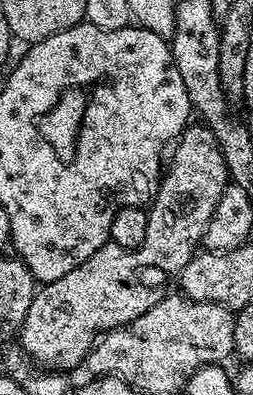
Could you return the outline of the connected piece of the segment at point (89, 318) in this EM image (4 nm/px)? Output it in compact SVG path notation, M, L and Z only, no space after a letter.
M203 123L189 124L175 142L170 160L160 178L160 185L156 188L156 195L150 202L146 239L136 249L123 249L111 243L103 245L98 251L94 251L94 255L90 255L90 259L86 259L86 263L74 267L70 275L62 275L62 279L47 282L37 292L34 303L30 303L26 319L18 326L19 348L29 358L32 356L38 364L44 365L40 367L48 371L68 371L64 369L72 369L75 365L83 366L88 360L88 352L101 335L109 329L116 329L119 325L146 315L146 311L156 305L158 293L140 278L147 269L176 275L196 256L198 246L203 242L204 232L214 215L214 207L218 207L218 199L229 183L228 168L214 134Z

